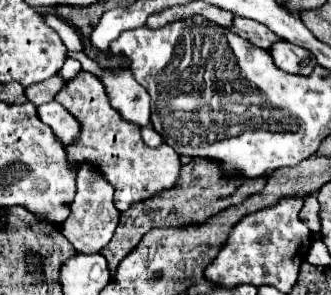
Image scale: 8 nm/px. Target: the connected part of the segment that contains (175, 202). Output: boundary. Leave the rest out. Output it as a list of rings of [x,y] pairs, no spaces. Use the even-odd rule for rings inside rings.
[[[192,159],[190,163],[182,165],[176,187],[170,191],[164,191],[160,195],[154,195],[152,199],[144,199],[140,203],[134,203],[126,213],[120,215],[120,225],[116,227],[116,233],[108,247],[104,247],[104,257],[108,259],[110,277],[116,277],[116,267],[124,255],[136,249],[140,239],[156,229],[156,227],[186,227],[186,225],[200,225],[206,223],[212,215],[218,211],[242,203],[248,195],[254,191],[264,189],[266,179],[244,179],[244,177],[224,177],[220,173],[220,167],[216,163],[208,163],[206,159]]]

